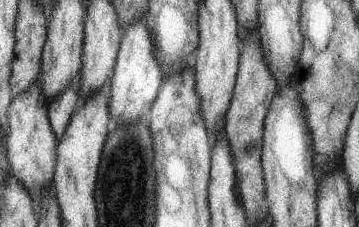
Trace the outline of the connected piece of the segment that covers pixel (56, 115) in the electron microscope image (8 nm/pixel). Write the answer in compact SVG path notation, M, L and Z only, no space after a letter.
M78 75L72 78L70 86L66 86L66 90L62 90L62 94L58 94L58 98L52 98L52 102L47 104L47 118L50 128L56 136L56 141L63 135L73 110L79 103L78 78Z

